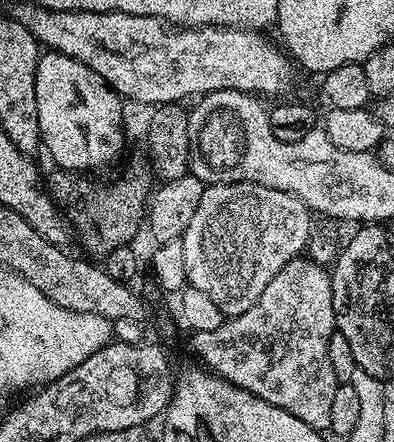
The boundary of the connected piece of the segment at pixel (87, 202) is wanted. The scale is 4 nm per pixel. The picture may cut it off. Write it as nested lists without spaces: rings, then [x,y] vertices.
[[[143,159],[141,160],[136,160],[132,164],[133,170],[136,171],[136,184],[131,184],[128,180],[88,180],[92,178],[67,170],[52,170],[49,176],[47,173],[46,191],[64,213],[75,239],[77,241],[80,239],[80,244],[89,252],[89,254],[87,253],[89,257],[105,258],[116,247],[131,245],[134,241],[132,239],[139,234],[140,228],[142,232],[142,225],[146,220],[146,205],[154,188],[154,177],[151,167]]]

